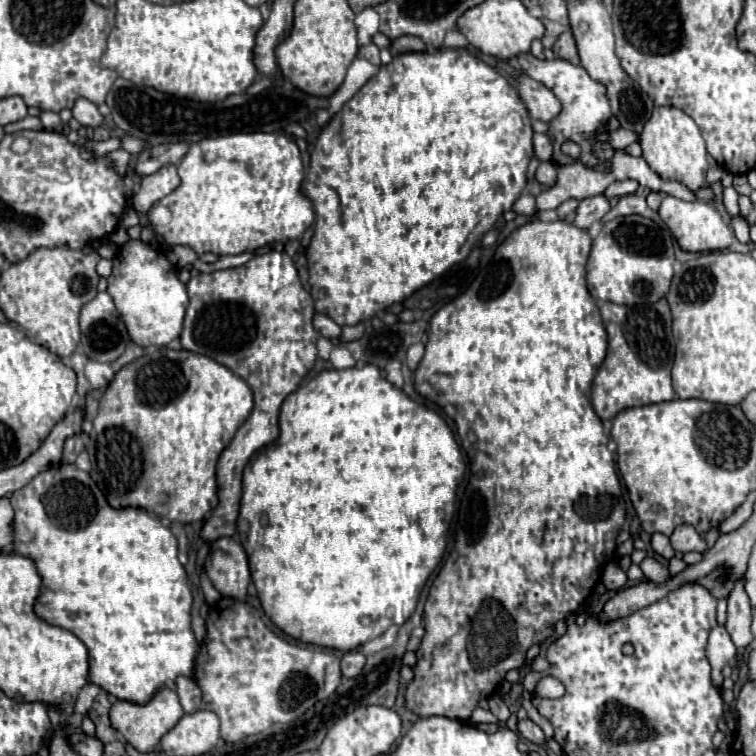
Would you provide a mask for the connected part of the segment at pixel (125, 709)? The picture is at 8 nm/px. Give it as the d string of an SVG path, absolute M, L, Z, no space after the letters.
M163 686L155 692L155 696L147 704L135 704L127 700L117 700L111 706L111 724L115 730L123 734L123 738L133 744L139 752L149 752L157 748L161 736L177 724L177 720L183 716L183 708L179 704L177 692L171 686Z

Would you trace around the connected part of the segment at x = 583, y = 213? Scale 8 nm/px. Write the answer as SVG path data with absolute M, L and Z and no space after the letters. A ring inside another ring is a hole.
M603 194L595 196L595 198L585 198L585 200L579 202L579 208L577 208L573 224L577 228L589 230L593 222L599 222L609 212L609 208L611 208L609 200Z

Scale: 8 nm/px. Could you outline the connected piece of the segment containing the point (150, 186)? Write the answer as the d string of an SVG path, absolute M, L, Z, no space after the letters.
M163 166L159 172L153 172L151 176L143 176L139 192L133 194L131 204L139 214L147 214L155 202L159 202L163 196L171 194L179 186L179 176L175 166Z

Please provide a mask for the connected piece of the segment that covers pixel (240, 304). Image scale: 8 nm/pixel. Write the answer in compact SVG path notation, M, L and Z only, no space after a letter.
M271 250L263 256L251 258L243 266L199 274L189 280L187 292L189 306L179 336L181 346L189 352L209 356L241 376L255 396L251 416L219 456L219 504L201 528L201 538L211 544L217 538L235 534L243 468L253 452L271 444L279 436L279 408L285 396L297 390L301 380L315 366L319 332L313 328L315 302L303 288L287 252Z

